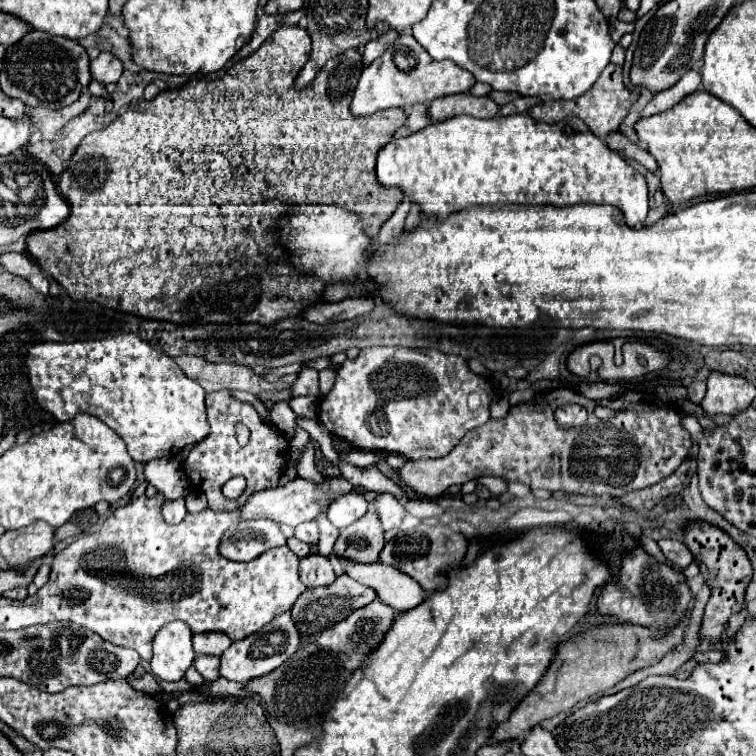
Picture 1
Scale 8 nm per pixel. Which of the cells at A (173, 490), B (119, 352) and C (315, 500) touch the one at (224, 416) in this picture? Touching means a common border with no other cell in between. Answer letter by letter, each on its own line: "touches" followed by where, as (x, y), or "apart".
A: touches (185, 476)
B: touches (207, 422)
C: touches (255, 491)

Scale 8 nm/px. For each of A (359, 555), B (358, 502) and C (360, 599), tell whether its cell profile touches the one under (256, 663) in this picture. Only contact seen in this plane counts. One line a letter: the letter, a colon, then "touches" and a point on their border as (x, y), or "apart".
A: apart
B: apart
C: touches (295, 626)

